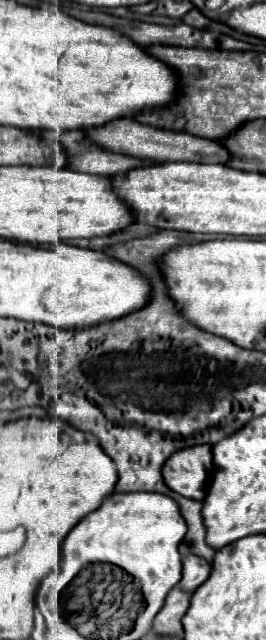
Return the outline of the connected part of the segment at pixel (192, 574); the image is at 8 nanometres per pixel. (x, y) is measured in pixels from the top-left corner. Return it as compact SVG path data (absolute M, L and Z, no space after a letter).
M197 556L183 558L183 578L179 582L179 588L183 592L195 592L209 578L209 572L211 564L207 564L203 558Z

